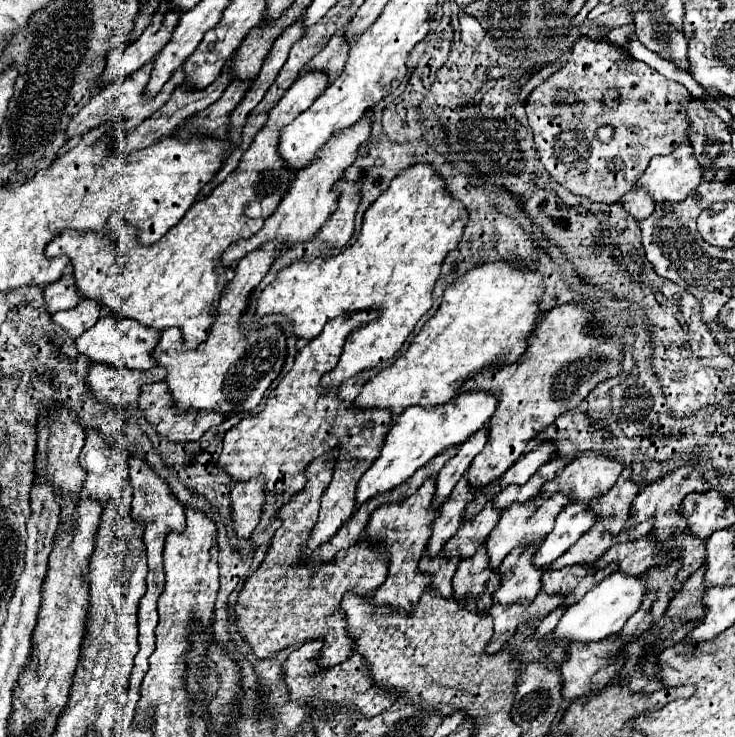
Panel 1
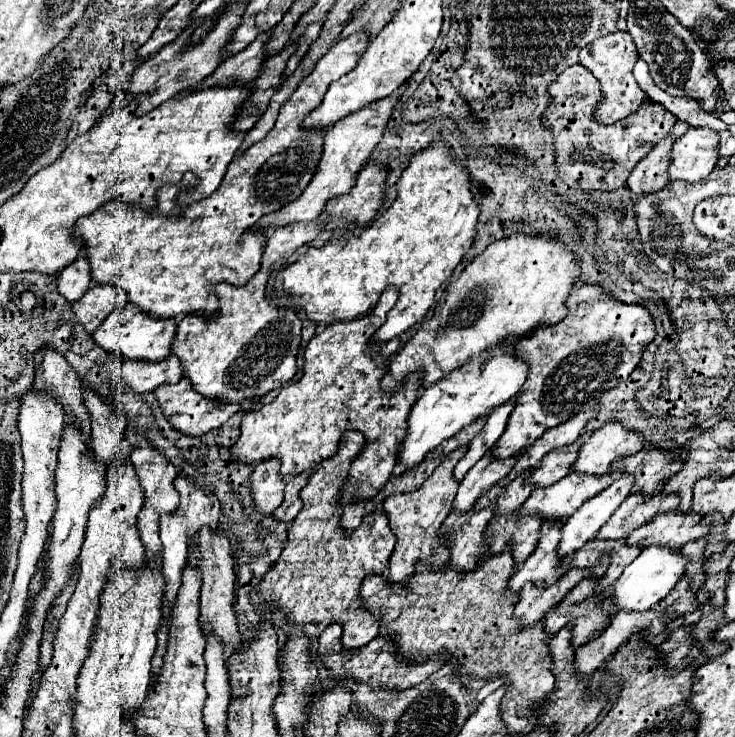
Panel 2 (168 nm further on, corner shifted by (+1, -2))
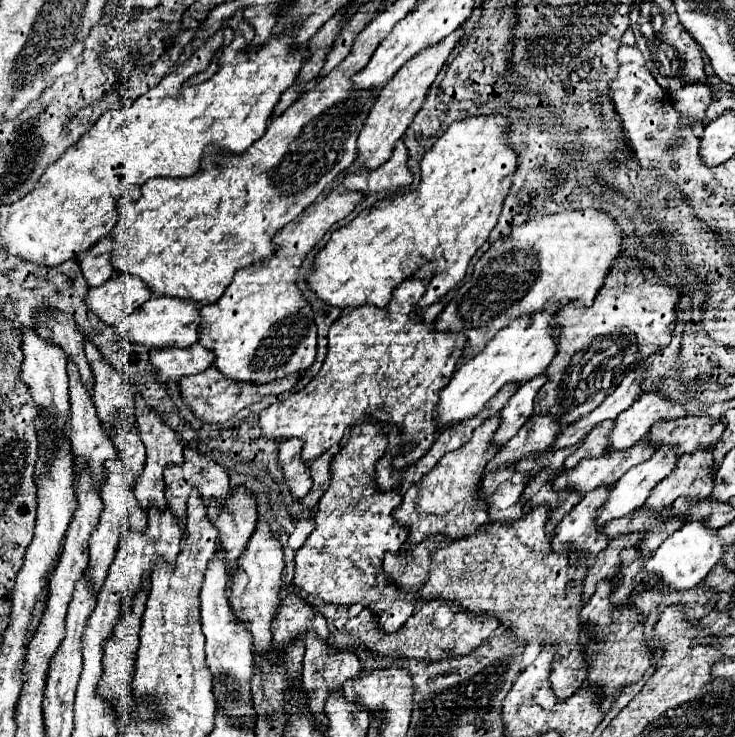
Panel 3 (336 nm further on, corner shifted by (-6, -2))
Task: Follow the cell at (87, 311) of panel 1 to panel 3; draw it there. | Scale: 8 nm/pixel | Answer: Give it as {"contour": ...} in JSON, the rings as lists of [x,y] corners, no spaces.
{"contour":[[[116,271],[106,283],[90,289],[86,305],[108,325],[116,325],[118,319],[128,317],[150,297],[152,291],[142,279]]]}

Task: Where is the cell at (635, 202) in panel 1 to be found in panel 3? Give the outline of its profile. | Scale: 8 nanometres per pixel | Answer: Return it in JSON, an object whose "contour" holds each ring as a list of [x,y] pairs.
{"contour":[[[690,83],[672,95],[672,103],[676,111],[682,115],[684,125],[692,129],[690,119],[702,121],[702,115],[710,105],[710,87],[706,83]]]}

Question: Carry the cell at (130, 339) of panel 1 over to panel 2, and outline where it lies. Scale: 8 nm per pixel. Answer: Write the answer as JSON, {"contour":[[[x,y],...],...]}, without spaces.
{"contour":[[[127,303],[119,311],[113,311],[99,325],[99,329],[91,337],[93,337],[95,345],[99,345],[101,349],[115,351],[125,359],[157,363],[157,361],[165,359],[167,355],[171,355],[171,339],[173,339],[173,335],[175,335],[175,323],[171,323],[169,319],[167,321],[151,319],[149,315],[143,315],[143,311],[139,311],[137,307],[131,307],[131,303]]]}

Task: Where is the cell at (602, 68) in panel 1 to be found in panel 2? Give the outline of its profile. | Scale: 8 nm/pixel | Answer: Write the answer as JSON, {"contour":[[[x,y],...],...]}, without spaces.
{"contour":[[[579,63],[567,67],[547,85],[551,101],[543,113],[541,125],[555,139],[555,171],[567,187],[583,191],[615,191],[627,185],[633,167],[671,133],[677,117],[661,103],[645,99],[633,115],[613,125],[599,125],[593,121],[595,87],[597,81],[587,67]]]}

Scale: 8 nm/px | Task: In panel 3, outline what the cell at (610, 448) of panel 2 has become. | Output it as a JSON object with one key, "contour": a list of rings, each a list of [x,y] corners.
{"contour":[[[658,391],[642,393],[630,409],[618,415],[616,427],[610,433],[610,449],[622,451],[634,445],[638,439],[648,435],[650,427],[662,417],[682,417],[686,415],[686,407],[674,401],[668,401]]]}

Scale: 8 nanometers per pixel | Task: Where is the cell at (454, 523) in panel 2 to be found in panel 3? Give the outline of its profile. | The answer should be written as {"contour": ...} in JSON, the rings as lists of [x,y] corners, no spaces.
{"contour":[[[514,465],[490,471],[482,479],[482,499],[488,501],[490,521],[516,521],[524,515],[524,487],[528,473],[518,473]]]}

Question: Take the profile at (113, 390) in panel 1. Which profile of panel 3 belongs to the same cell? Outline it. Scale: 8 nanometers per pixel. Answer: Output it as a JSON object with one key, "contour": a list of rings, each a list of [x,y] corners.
{"contour":[[[194,343],[190,347],[162,347],[150,351],[150,363],[158,367],[158,379],[170,381],[184,375],[194,375],[208,369],[214,363],[214,353]]]}

